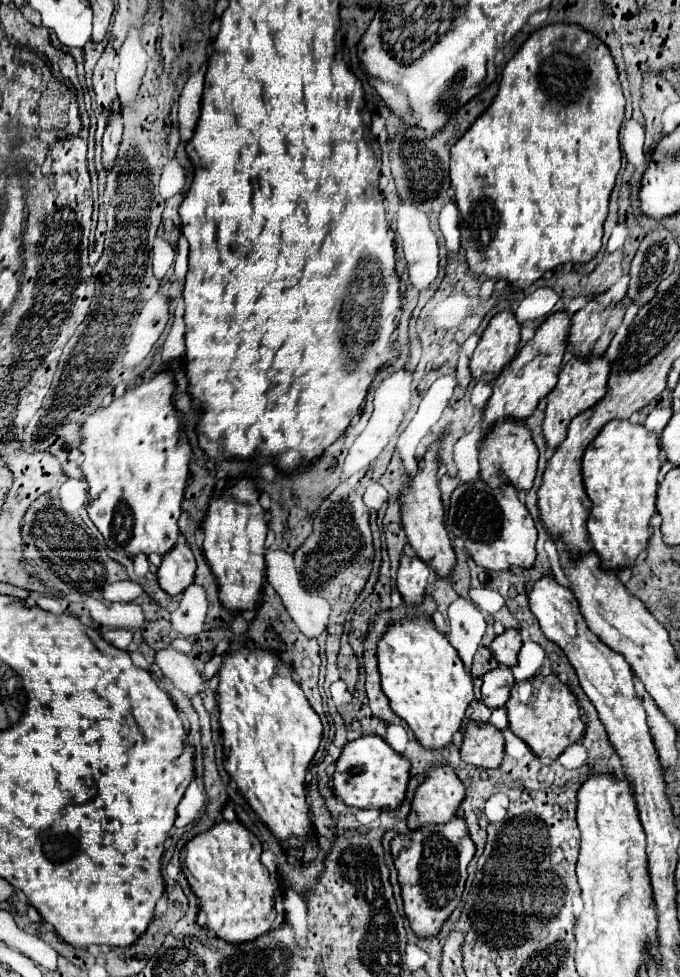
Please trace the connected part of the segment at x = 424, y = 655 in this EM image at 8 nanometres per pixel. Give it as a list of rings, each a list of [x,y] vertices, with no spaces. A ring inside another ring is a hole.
[[[426,616],[390,622],[378,642],[378,670],[390,708],[414,730],[418,742],[426,748],[450,744],[474,694],[472,674],[466,672],[464,662],[446,634]]]

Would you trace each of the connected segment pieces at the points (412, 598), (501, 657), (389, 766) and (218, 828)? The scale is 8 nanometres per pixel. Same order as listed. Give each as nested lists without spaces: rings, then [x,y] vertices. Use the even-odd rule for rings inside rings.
[[[402,554],[398,576],[396,576],[396,586],[406,602],[418,604],[422,600],[428,574],[430,574],[430,566],[422,558],[418,556],[412,558],[408,554]]]
[[[516,628],[504,630],[490,644],[490,650],[492,650],[494,658],[500,664],[506,664],[506,666],[514,666],[516,664],[516,656],[518,656],[520,648],[522,648],[522,638],[520,638],[520,632]]]
[[[360,736],[344,746],[334,764],[332,790],[346,806],[356,808],[398,808],[406,796],[408,760],[394,752],[380,736]]]
[[[238,820],[216,822],[184,846],[186,878],[208,916],[208,928],[230,944],[254,940],[272,928],[276,918],[274,892],[268,870],[260,862],[262,844]]]

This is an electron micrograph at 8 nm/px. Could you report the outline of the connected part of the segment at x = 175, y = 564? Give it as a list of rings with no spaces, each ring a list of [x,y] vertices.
[[[180,536],[172,550],[162,556],[162,564],[158,568],[158,582],[164,592],[168,594],[180,594],[184,588],[194,580],[194,554],[188,546],[188,542]]]

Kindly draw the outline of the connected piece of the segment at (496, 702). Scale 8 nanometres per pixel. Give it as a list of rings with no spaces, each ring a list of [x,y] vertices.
[[[494,668],[484,674],[482,684],[482,700],[490,708],[502,708],[510,696],[514,686],[514,676],[510,668]]]

